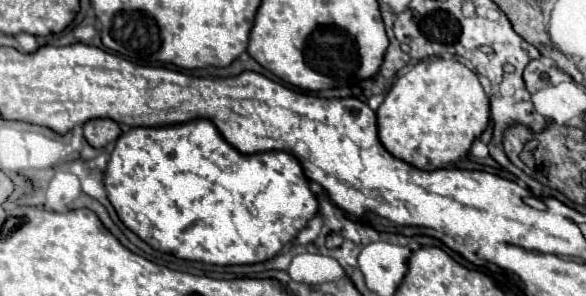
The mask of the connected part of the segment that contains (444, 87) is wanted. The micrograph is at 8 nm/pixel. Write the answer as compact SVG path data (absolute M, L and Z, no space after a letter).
M438 59L420 61L400 75L376 115L382 145L394 157L432 171L452 167L468 155L472 143L488 127L490 105L474 71L460 61Z

